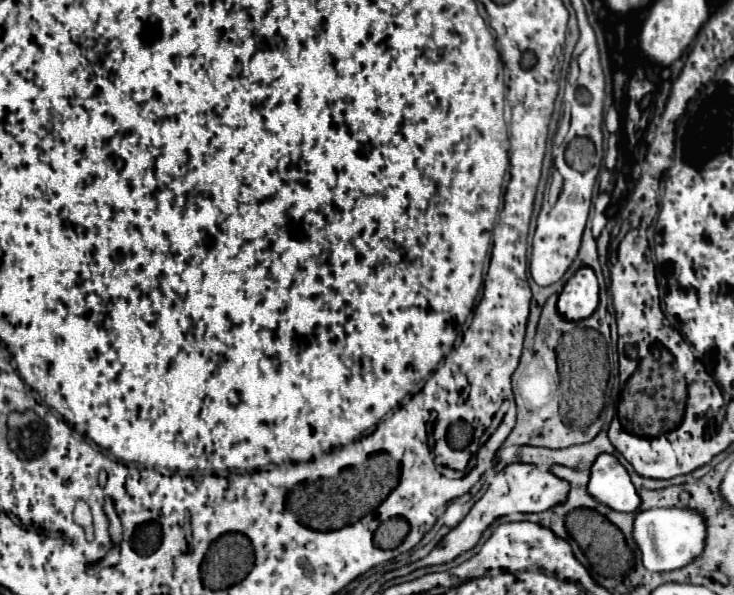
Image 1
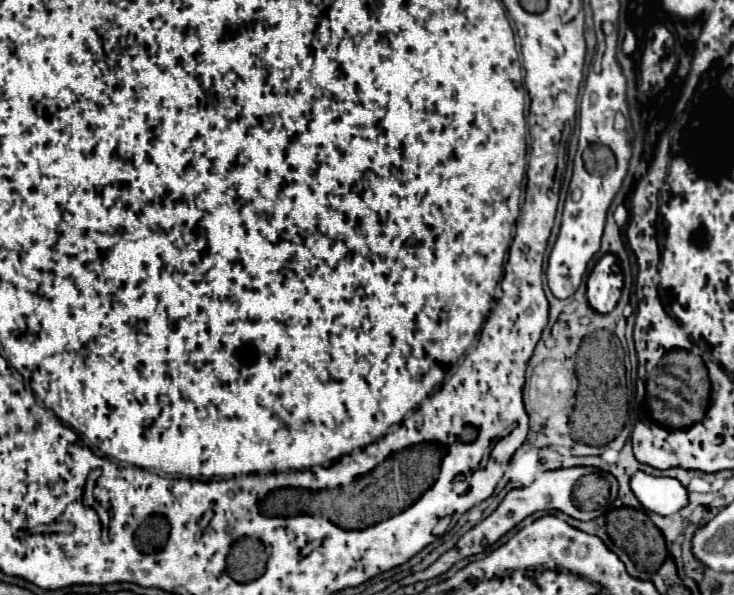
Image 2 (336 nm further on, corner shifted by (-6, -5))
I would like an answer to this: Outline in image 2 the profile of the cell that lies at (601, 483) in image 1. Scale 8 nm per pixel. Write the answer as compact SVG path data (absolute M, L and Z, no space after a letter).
M636 472L630 486L648 512L668 516L688 506L688 490L676 478Z

